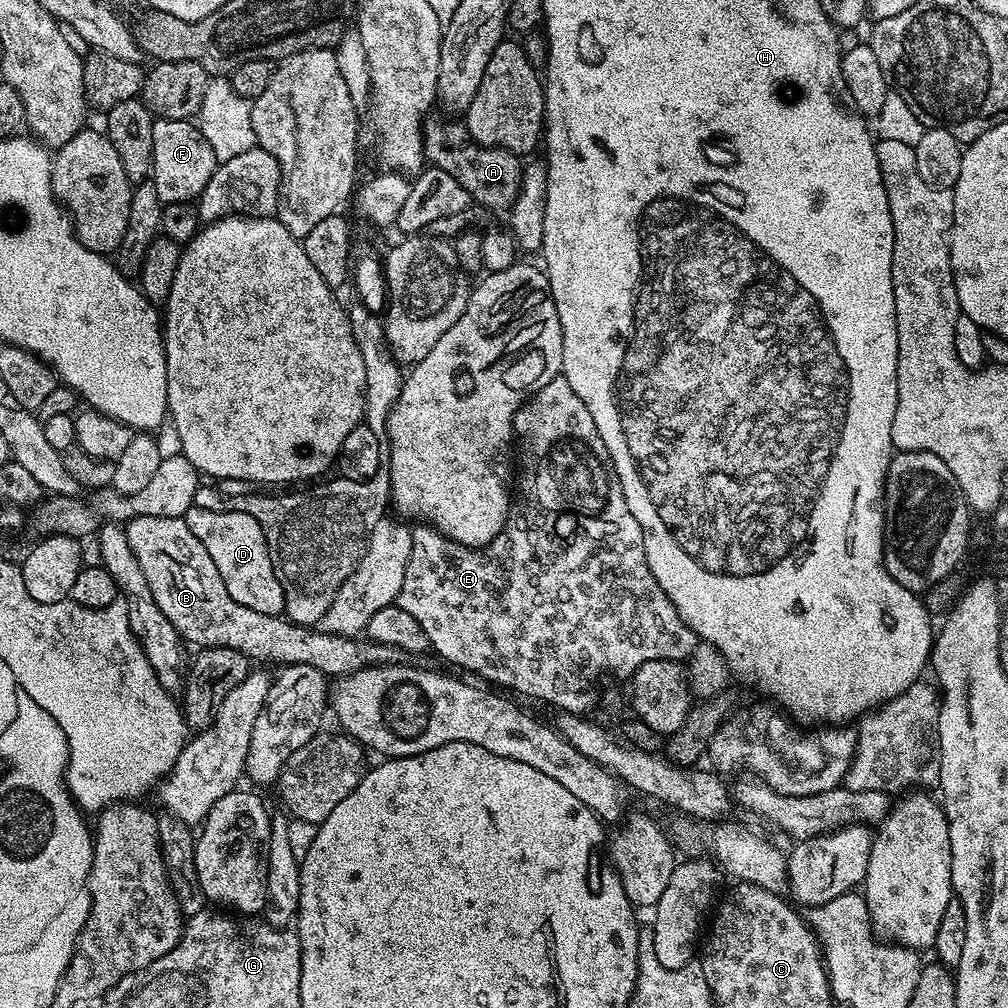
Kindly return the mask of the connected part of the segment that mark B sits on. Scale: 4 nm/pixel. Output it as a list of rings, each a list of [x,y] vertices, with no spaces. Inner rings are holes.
[[[138,517],[130,520],[123,525],[126,538],[130,542],[130,550],[134,550],[134,558],[138,558],[138,566],[142,566],[142,575],[146,578],[146,583],[150,586],[150,594],[154,594],[154,602],[158,602],[158,610],[162,610],[162,614],[166,614],[166,618],[170,618],[174,629],[180,635],[180,639],[185,645],[193,644],[193,649],[202,648],[229,648],[230,650],[238,650],[238,654],[242,654],[249,662],[256,660],[273,660],[276,666],[287,666],[290,664],[305,664],[306,666],[314,666],[314,670],[322,670],[322,674],[329,678],[339,678],[341,676],[349,676],[351,672],[357,672],[363,668],[378,668],[381,664],[394,664],[401,659],[401,652],[397,648],[390,646],[382,646],[378,642],[367,638],[357,638],[354,636],[331,636],[323,630],[313,630],[308,626],[297,626],[283,615],[267,616],[266,614],[258,614],[258,610],[250,610],[246,606],[242,606],[242,602],[234,602],[230,598],[230,590],[226,590],[226,582],[222,582],[222,574],[218,574],[218,566],[214,566],[214,558],[210,558],[210,554],[206,554],[206,546],[202,546],[202,542],[198,542],[198,538],[194,538],[194,534],[190,530],[190,526],[186,526],[184,517]]]

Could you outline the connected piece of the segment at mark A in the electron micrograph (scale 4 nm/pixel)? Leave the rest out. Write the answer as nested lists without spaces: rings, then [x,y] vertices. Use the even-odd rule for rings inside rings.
[[[429,115],[422,124],[425,161],[433,168],[446,170],[450,178],[462,182],[469,197],[481,209],[482,207],[493,208],[501,214],[507,213],[520,193],[520,183],[524,177],[521,157],[515,156],[505,148],[482,146],[469,134],[467,123],[460,121],[459,124],[456,121],[459,119],[445,118],[443,115],[431,116]],[[443,118],[448,120],[443,120]]]

